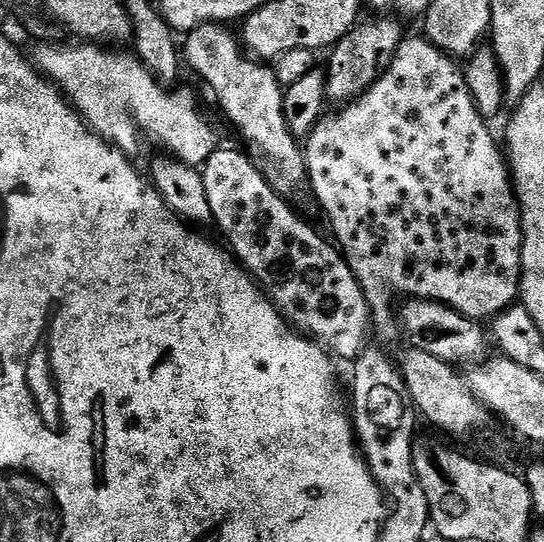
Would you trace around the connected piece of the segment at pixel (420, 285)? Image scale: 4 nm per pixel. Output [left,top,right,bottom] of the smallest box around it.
[305,36,523,341]

